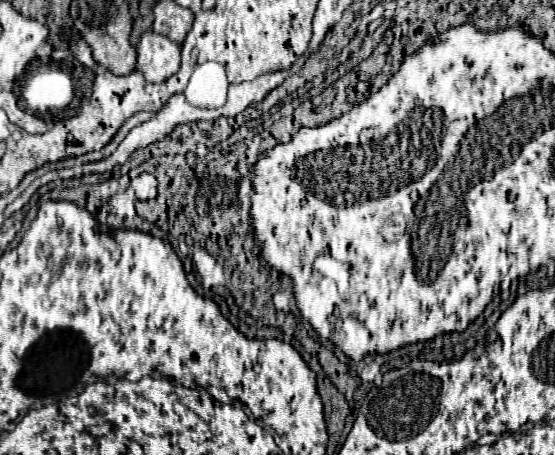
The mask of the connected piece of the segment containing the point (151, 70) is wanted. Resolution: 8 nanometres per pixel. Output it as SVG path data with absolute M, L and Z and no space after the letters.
M146 32L138 44L138 64L136 68L144 74L148 82L164 82L180 68L180 44L170 38Z

